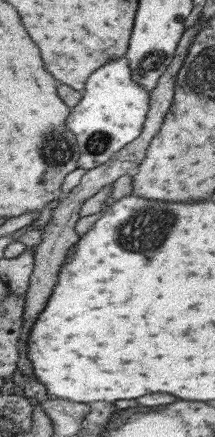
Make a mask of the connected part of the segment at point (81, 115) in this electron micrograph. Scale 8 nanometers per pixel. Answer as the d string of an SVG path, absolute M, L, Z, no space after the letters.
M119 57L91 74L81 102L72 108L68 127L76 134L80 146L79 168L90 171L104 165L144 132L149 112L149 91L133 77L129 59Z

